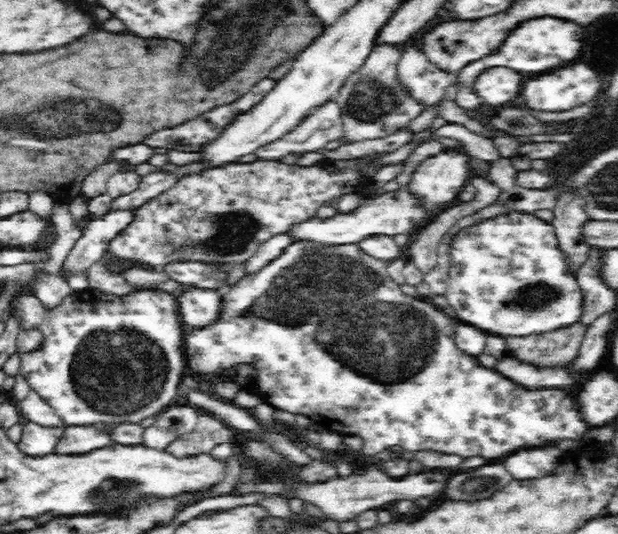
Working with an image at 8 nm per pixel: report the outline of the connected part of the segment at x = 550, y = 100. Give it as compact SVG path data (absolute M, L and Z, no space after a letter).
M576 64L572 68L562 68L558 72L552 74L544 74L536 80L525 82L522 86L521 95L526 98L526 104L534 110L542 110L542 112L564 112L564 110L572 110L576 106L584 106L590 100L594 100L600 92L600 78L598 74L586 66L586 64Z

